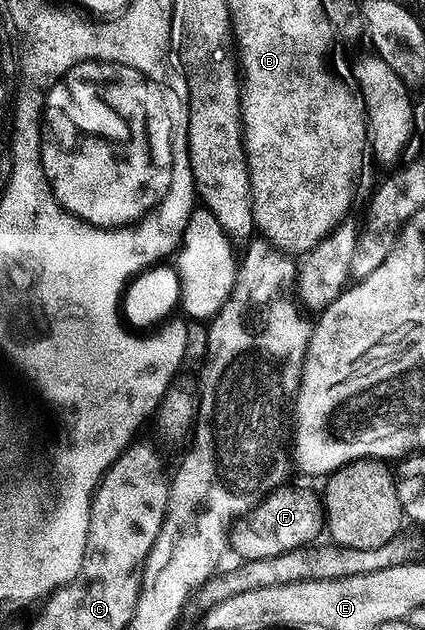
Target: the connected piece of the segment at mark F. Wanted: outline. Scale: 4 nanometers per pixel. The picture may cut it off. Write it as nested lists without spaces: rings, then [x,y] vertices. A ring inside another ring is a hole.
[[[283,487],[270,493],[248,515],[245,527],[241,531],[236,529],[231,532],[229,548],[232,553],[237,554],[239,560],[251,561],[283,556],[284,551],[296,549],[308,542],[311,544],[316,539],[314,537],[318,533],[321,534],[324,527],[324,511],[319,498],[315,494],[301,495],[290,488]]]

